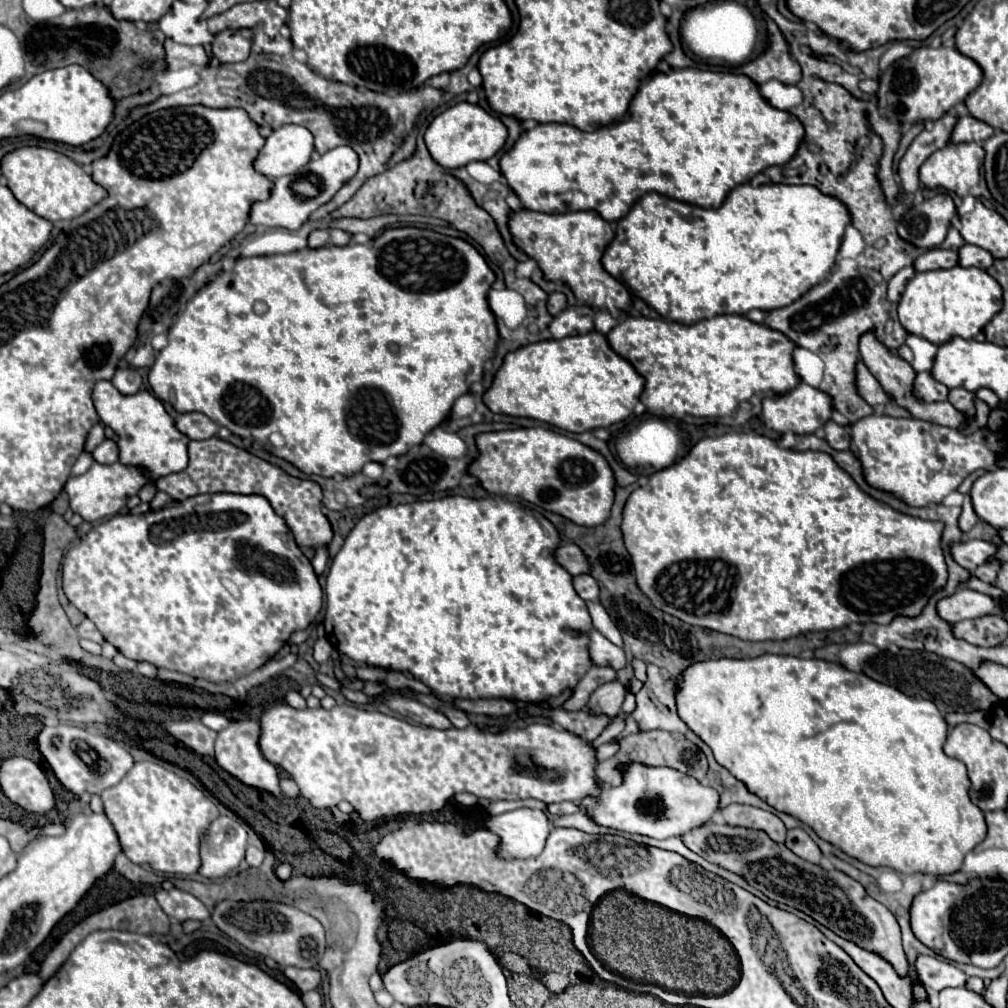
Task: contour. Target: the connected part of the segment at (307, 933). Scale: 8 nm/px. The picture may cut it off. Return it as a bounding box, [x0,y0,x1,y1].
[211,901,325,967]

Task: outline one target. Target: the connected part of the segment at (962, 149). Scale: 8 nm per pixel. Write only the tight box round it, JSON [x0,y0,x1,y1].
[919,143,987,197]

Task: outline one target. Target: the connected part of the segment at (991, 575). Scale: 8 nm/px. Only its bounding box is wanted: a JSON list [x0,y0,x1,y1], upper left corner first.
[977,559,1003,583]

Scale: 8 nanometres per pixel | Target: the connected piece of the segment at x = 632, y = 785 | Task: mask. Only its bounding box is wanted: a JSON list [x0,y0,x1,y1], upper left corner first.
[581,763,719,839]

